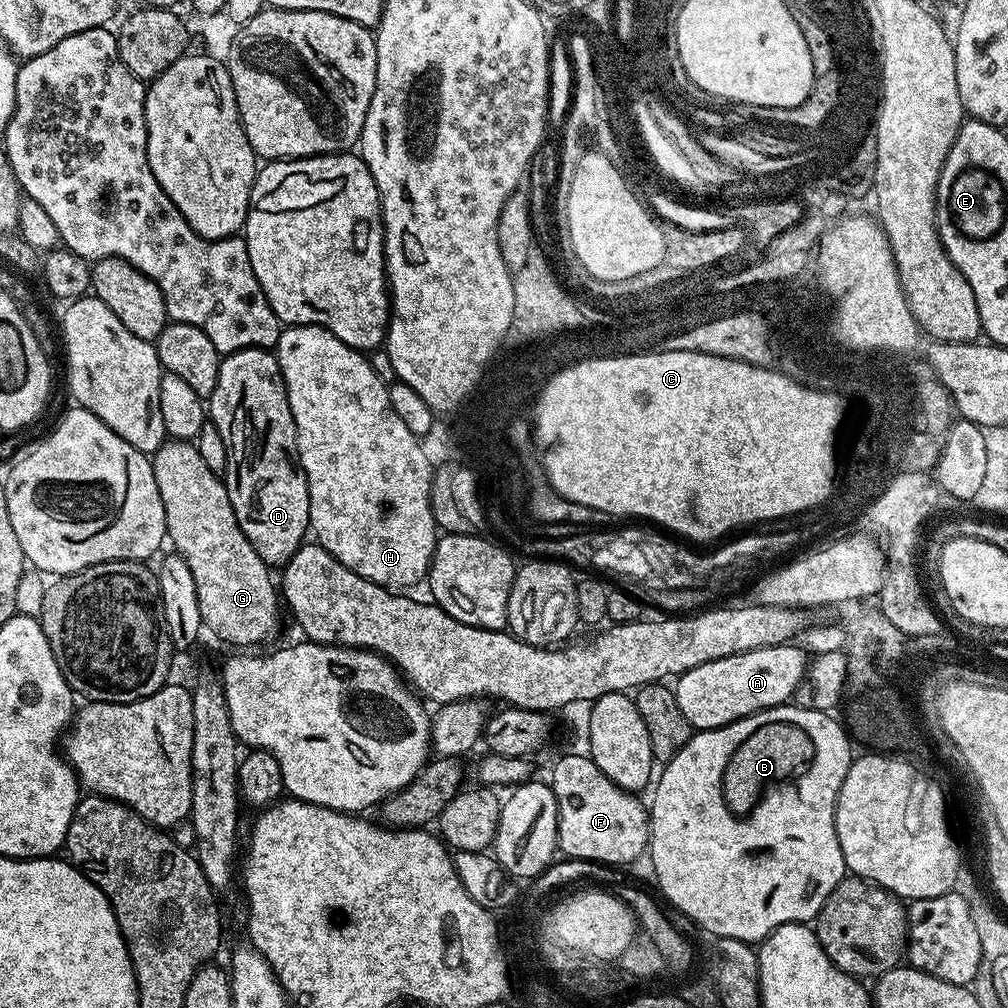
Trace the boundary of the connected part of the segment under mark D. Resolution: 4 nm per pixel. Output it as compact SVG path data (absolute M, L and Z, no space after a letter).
M240 348L236 352L227 353L220 362L218 386L214 386L214 394L207 397L206 412L210 417L210 423L219 430L226 442L228 465L222 474L222 479L224 485L228 487L230 506L234 506L234 514L238 518L238 526L242 526L242 534L246 534L250 546L254 546L254 550L258 550L258 554L263 558L265 564L269 566L275 566L275 564L283 566L287 564L288 559L300 549L301 544L305 543L306 537L310 532L308 522L308 479L304 477L304 472L300 469L300 461L296 455L296 427L294 426L294 418L290 410L288 394L284 391L284 375L280 373L280 367L275 355L267 348Z

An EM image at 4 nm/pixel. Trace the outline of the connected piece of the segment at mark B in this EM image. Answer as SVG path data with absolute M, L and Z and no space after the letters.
M795 703L779 704L776 708L767 708L761 712L750 714L741 720L735 720L732 724L727 724L721 728L706 728L697 731L686 742L686 746L682 746L682 750L678 750L678 754L674 754L674 758L667 761L663 765L664 773L655 781L656 793L652 796L652 804L650 800L650 835L648 837L648 852L652 856L652 872L656 875L656 884L660 887L660 892L677 908L680 912L685 912L690 919L696 924L701 924L708 932L713 932L716 938L734 938L735 940L747 940L749 942L763 941L764 937L770 935L772 931L783 924L802 924L805 922L815 921L816 915L822 910L822 906L826 902L826 898L834 890L834 886L838 886L838 882L845 879L846 869L844 867L844 859L842 858L842 846L838 846L838 834L836 833L836 799L842 790L842 782L846 778L846 774L850 770L854 759L853 741L850 739L843 723L839 719L835 720L835 715L819 712L813 708L801 708Z

